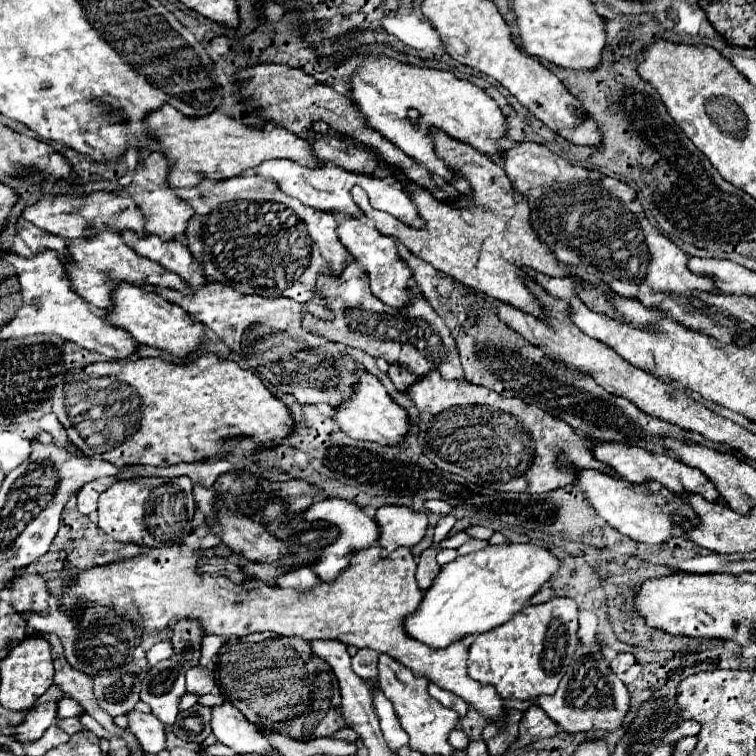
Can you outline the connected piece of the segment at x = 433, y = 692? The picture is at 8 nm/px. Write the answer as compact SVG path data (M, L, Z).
M429 683L429 695L435 697L441 705L445 705L445 707L449 707L449 709L455 709L461 719L465 717L467 709L469 709L469 705L467 705L461 697L457 697L457 695L453 695L453 693L449 693L449 691L441 689L441 687L437 687L435 683Z

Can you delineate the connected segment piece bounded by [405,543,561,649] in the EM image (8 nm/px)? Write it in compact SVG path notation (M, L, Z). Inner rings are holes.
M503 543L489 545L487 549L461 555L455 561L441 567L441 575L433 581L433 587L427 589L419 609L411 613L405 621L405 631L413 639L423 641L429 647L447 647L449 643L461 639L463 635L477 635L491 631L507 623L515 613L519 613L529 599L559 571L561 559L557 559L549 549L537 547L533 543Z

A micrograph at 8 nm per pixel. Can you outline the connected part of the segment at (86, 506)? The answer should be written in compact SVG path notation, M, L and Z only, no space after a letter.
M91 481L87 485L83 485L77 493L77 509L85 515L93 513L98 507L98 498L101 495L101 491L105 491L107 485L101 483L101 481Z

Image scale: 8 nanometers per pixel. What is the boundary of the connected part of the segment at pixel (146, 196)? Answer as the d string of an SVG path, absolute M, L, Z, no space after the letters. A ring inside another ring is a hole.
M153 151L153 153L145 153L143 155L145 159L139 159L137 167L135 167L135 173L133 173L133 181L125 187L119 189L121 195L127 195L135 201L137 209L143 213L145 217L145 231L149 233L155 233L159 235L161 239L175 239L175 237L181 237L185 233L185 223L191 219L193 215L193 207L187 205L187 201L179 199L165 183L165 177L167 177L167 159L159 153L159 151Z

